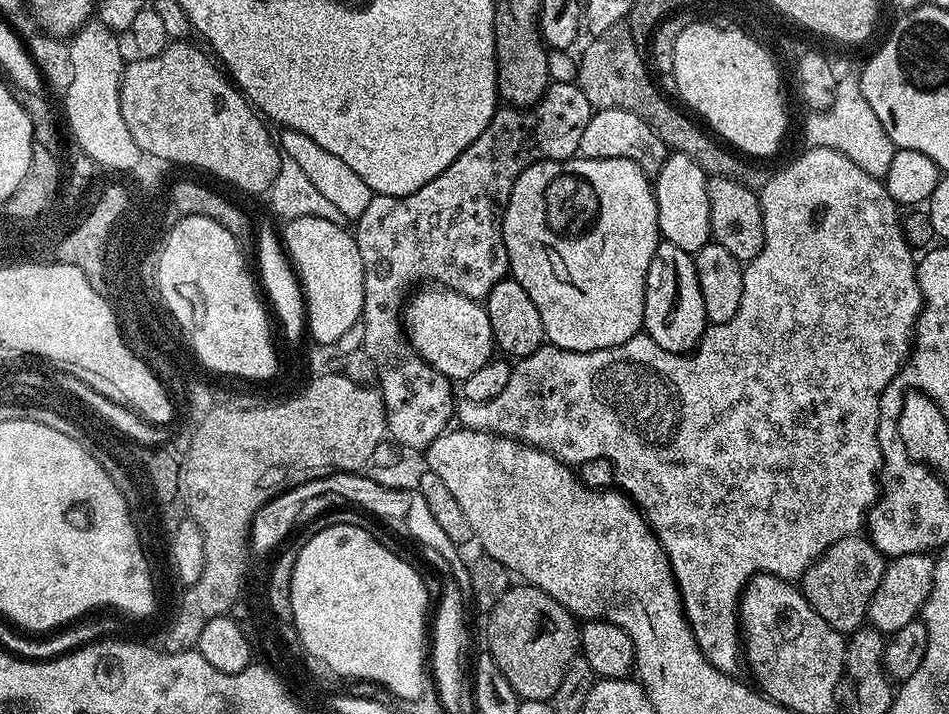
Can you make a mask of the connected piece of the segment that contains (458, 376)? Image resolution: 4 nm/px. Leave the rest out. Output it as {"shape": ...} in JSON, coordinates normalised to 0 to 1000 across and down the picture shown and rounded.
{"shape":[[[447,401],[435,408],[424,433],[424,459],[435,490],[477,535],[495,529],[521,501],[523,475],[513,430],[476,403]]]}

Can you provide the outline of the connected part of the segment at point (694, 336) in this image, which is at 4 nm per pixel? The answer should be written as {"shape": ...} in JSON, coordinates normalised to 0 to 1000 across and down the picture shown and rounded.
{"shape":[[[698,336],[684,360],[682,401],[677,406],[677,459],[700,490],[724,497],[732,492],[746,458],[743,424],[736,401],[732,363],[728,354]]]}

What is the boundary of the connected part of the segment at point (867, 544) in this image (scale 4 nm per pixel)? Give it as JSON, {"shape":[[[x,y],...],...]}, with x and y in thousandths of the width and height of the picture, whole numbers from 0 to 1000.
{"shape":[[[909,749],[893,751],[879,765],[875,765],[849,797],[845,808],[845,828],[854,843],[854,849],[879,882],[897,888],[911,873],[917,849],[917,838],[921,838],[921,826],[932,808],[934,782],[920,765],[919,758]]]}

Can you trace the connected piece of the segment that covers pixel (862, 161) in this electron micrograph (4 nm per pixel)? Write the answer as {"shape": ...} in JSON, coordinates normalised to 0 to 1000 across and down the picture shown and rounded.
{"shape":[[[886,111],[881,120],[879,143],[868,157],[856,157],[847,174],[847,190],[852,203],[862,207],[883,210],[900,227],[900,232],[908,232],[913,244],[930,249],[934,238],[938,238],[938,227],[942,227],[945,206],[943,199],[929,182],[929,171],[925,171],[921,154],[917,154],[917,143],[908,132],[905,116],[901,111]]]}

